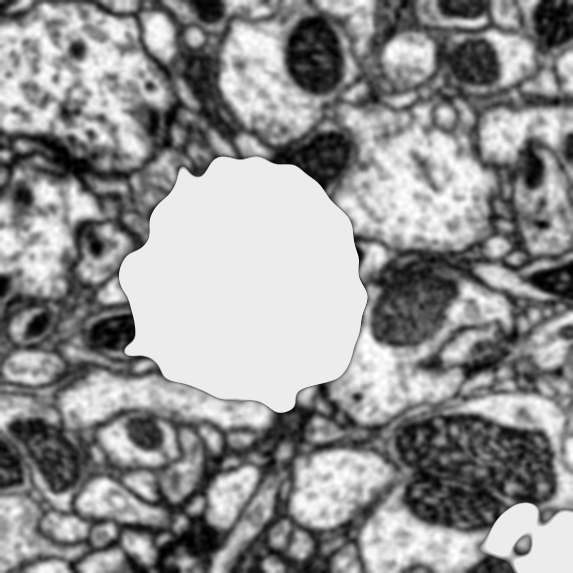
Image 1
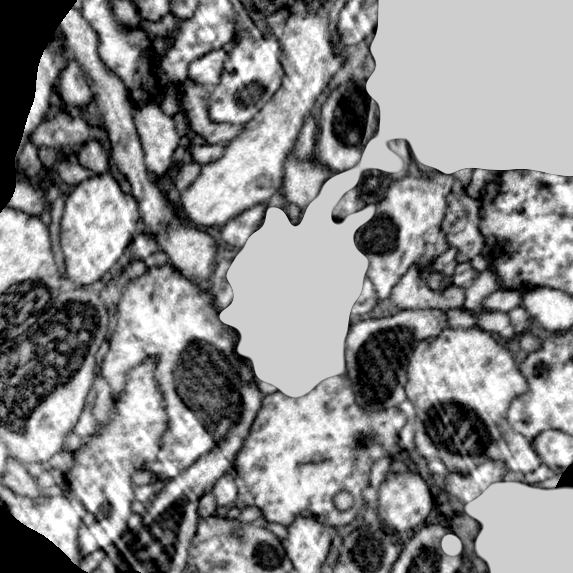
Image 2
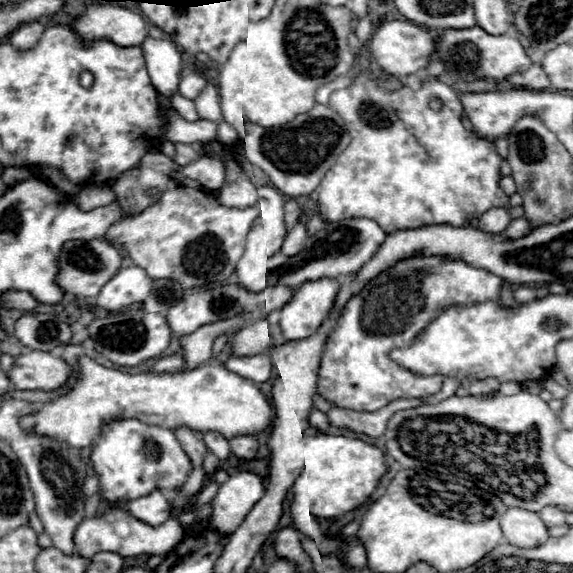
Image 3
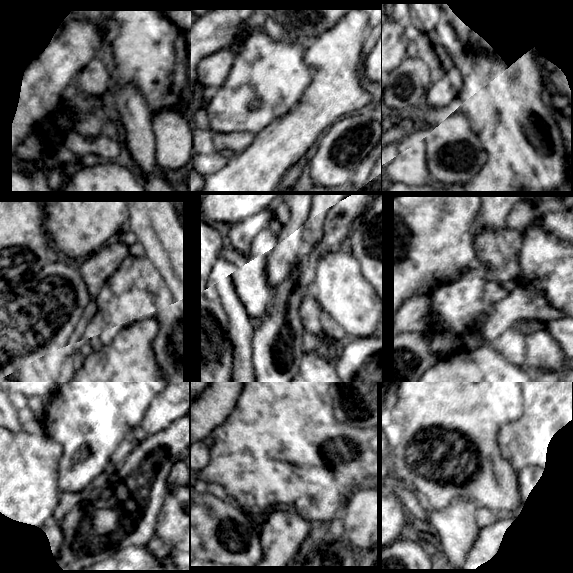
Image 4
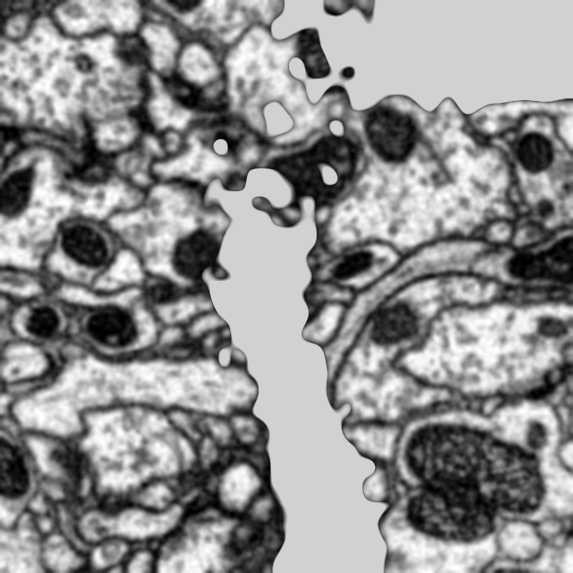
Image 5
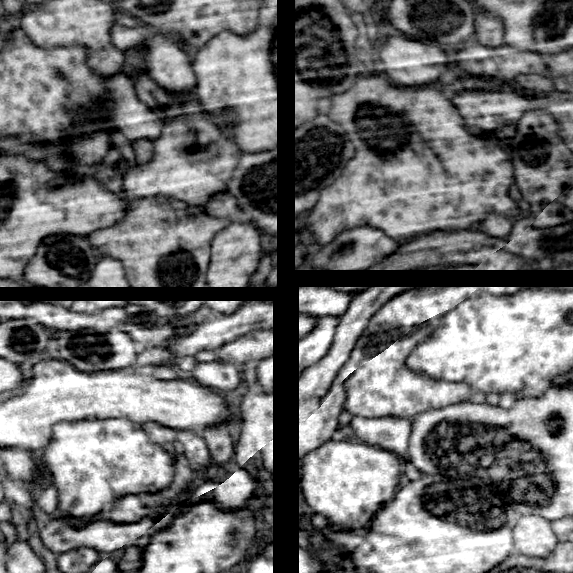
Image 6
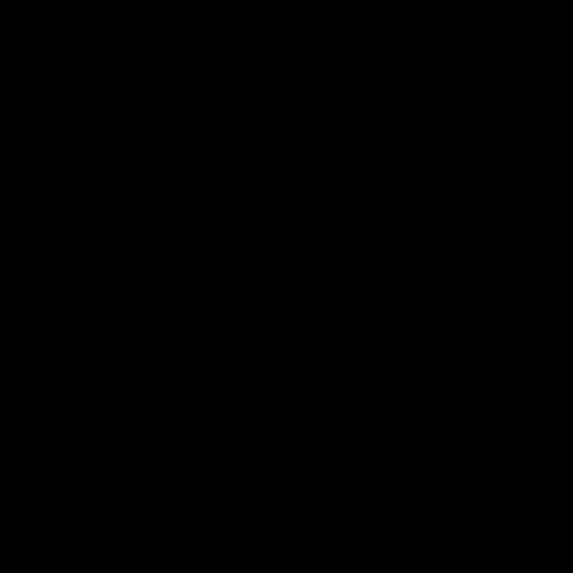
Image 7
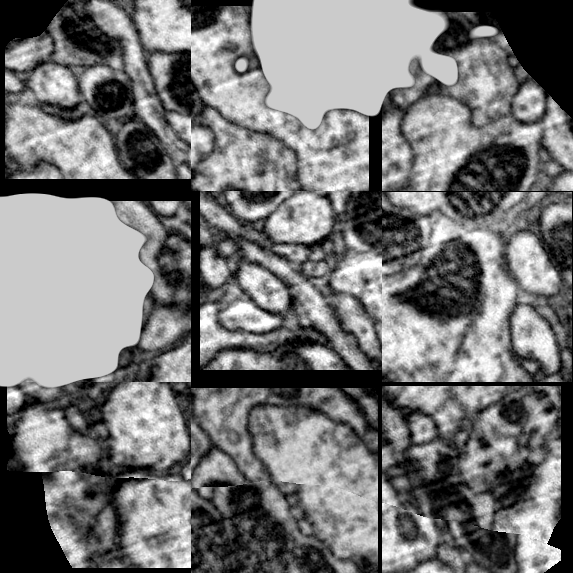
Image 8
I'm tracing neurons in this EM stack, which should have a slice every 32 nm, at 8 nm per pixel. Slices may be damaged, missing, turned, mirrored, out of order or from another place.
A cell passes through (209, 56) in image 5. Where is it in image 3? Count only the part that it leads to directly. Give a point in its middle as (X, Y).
(192, 82)

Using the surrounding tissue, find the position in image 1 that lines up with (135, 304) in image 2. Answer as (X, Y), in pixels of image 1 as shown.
(375, 405)

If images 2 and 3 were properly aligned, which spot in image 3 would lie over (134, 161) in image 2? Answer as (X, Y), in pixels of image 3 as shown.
(266, 506)

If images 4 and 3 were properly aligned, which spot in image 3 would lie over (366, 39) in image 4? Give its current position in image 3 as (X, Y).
(35, 401)

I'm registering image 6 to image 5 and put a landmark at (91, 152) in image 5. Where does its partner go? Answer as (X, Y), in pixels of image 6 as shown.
(70, 167)

